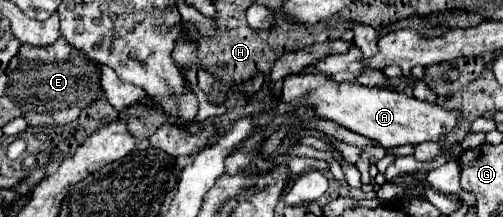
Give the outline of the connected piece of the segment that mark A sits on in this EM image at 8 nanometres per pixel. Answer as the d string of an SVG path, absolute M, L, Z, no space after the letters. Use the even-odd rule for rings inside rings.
M299 73L285 77L281 99L287 103L303 101L307 105L313 105L315 111L353 133L359 133L367 139L373 139L375 143L383 147L399 147L399 145L419 145L425 141L437 141L443 135L447 135L451 129L457 127L461 121L461 111L457 109L445 109L439 103L421 101L407 93L397 93L391 89L369 89L359 83L333 83L331 79L325 79L325 75L317 73Z

